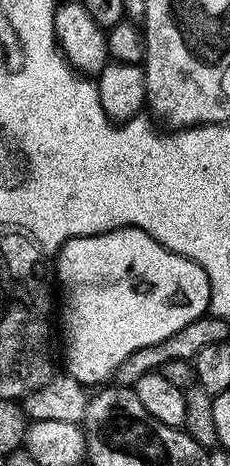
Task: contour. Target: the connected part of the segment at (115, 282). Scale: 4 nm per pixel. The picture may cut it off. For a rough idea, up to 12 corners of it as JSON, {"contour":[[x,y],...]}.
{"contour":[[139,227],[57,249],[86,388],[209,313],[204,269]]}

